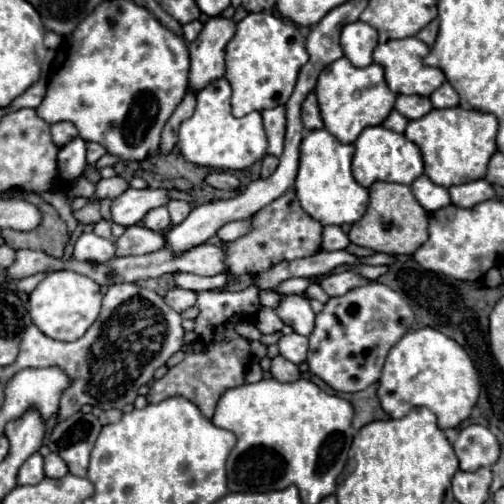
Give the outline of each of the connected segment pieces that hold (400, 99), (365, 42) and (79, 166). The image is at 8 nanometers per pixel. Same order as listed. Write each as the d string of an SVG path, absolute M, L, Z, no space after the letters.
M397 95L395 109L399 113L403 113L403 117L407 117L407 119L419 119L419 117L427 115L433 109L433 105L431 105L429 97L421 97L421 95Z
M363 21L347 23L341 29L343 53L355 67L367 67L373 63L375 45L377 45L377 31Z
M77 137L75 141L71 141L59 149L57 169L59 169L61 181L73 183L77 177L81 177L85 165L87 165L87 161L85 161L85 141L83 139Z

